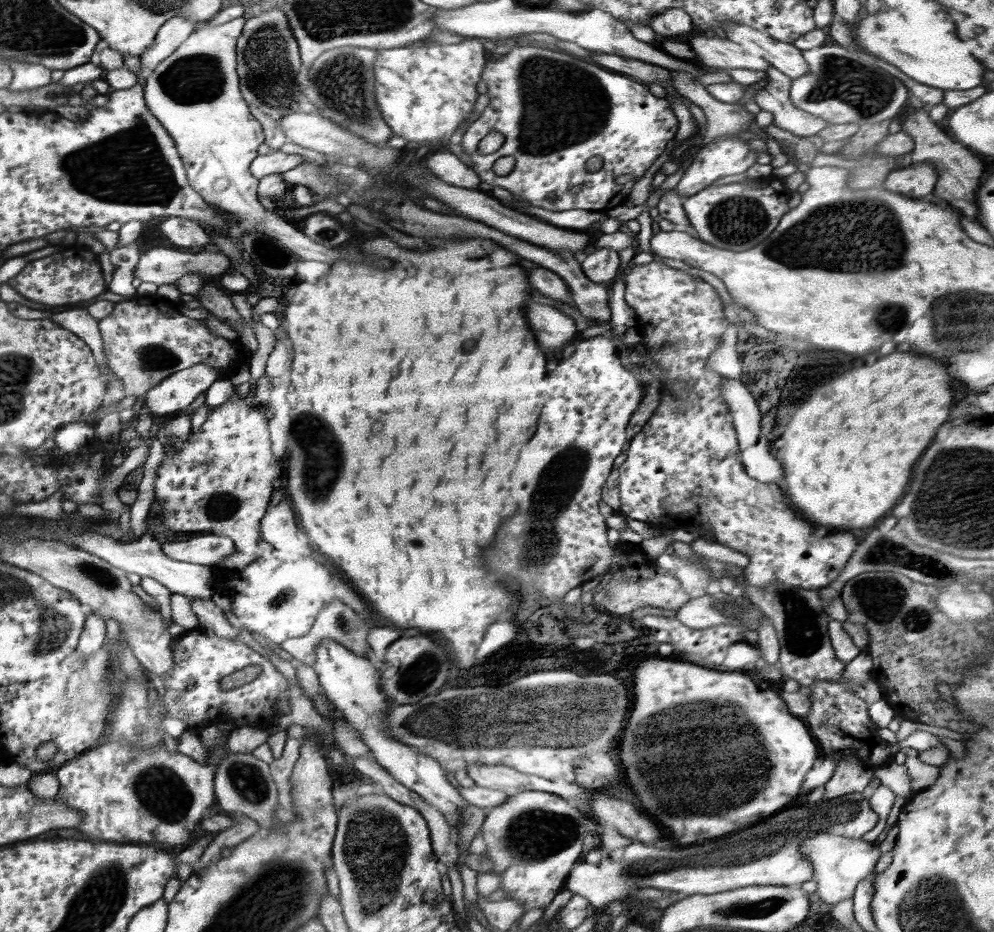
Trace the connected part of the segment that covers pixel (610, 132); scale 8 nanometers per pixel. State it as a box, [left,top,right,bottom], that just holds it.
[460,45,678,212]

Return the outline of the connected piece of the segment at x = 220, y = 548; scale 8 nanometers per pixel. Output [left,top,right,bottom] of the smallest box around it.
[162,533,235,565]

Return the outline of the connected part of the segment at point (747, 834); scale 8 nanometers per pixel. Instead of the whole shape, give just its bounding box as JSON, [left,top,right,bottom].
[564,792,879,909]

